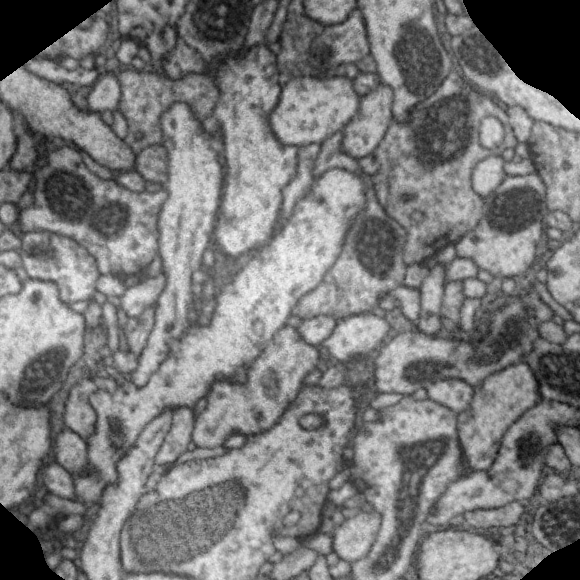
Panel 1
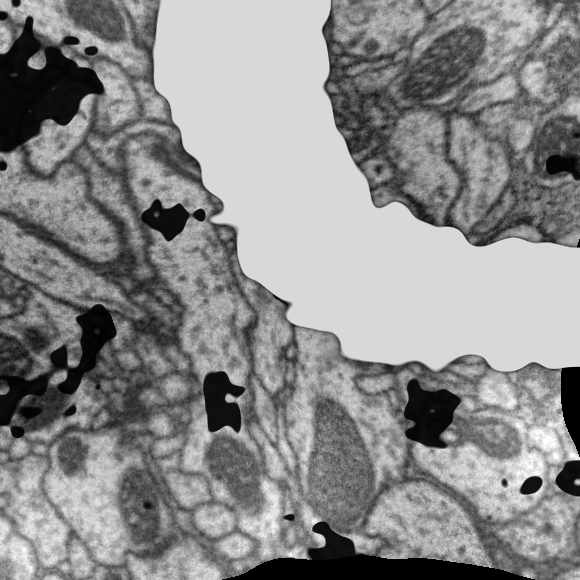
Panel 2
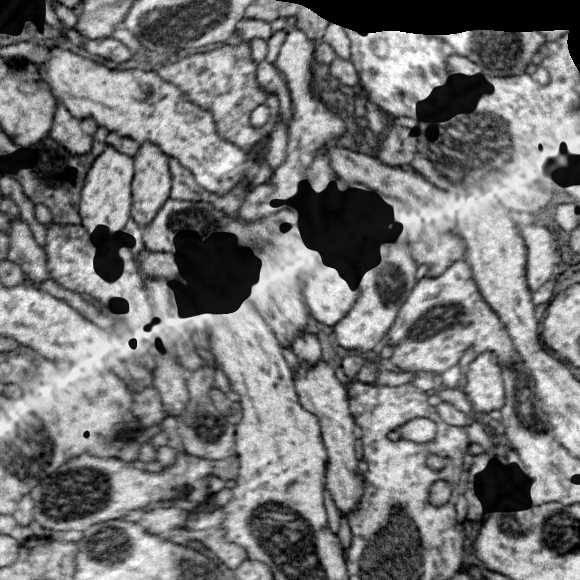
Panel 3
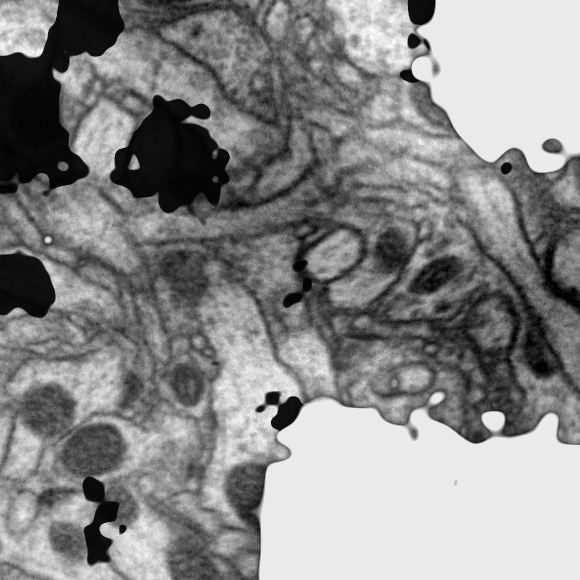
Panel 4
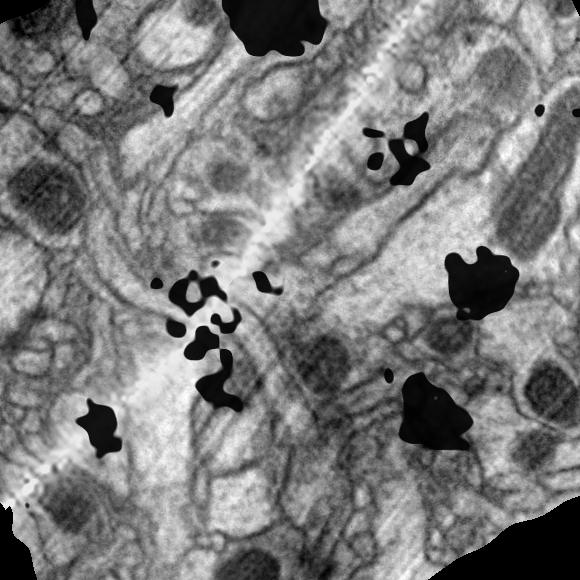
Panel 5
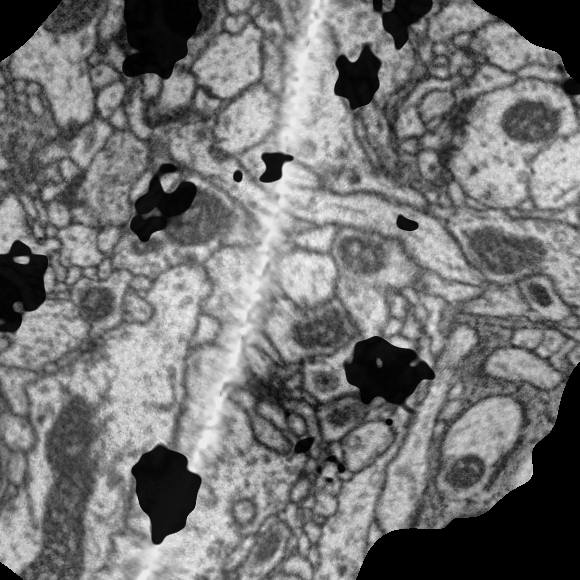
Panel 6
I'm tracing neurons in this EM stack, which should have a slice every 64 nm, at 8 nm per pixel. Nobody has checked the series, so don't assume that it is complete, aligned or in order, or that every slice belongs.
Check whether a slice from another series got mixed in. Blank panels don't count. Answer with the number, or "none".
none

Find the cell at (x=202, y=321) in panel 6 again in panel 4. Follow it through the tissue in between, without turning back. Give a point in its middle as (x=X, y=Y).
(x=277, y=328)

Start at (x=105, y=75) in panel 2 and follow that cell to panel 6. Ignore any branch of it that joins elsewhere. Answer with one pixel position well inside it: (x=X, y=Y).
(x=245, y=121)

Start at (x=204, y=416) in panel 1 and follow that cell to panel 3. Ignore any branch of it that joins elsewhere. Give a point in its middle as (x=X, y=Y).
(x=318, y=391)

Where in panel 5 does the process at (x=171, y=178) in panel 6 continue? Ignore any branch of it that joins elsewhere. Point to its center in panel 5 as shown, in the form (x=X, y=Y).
(x=381, y=389)

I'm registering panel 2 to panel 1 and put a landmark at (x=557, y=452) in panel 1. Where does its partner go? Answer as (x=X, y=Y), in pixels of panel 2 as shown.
(x=499, y=110)

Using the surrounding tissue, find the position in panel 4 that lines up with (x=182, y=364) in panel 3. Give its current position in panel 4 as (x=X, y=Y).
(x=164, y=328)

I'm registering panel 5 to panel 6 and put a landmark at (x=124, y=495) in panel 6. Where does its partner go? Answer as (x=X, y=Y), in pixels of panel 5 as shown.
(x=495, y=155)

